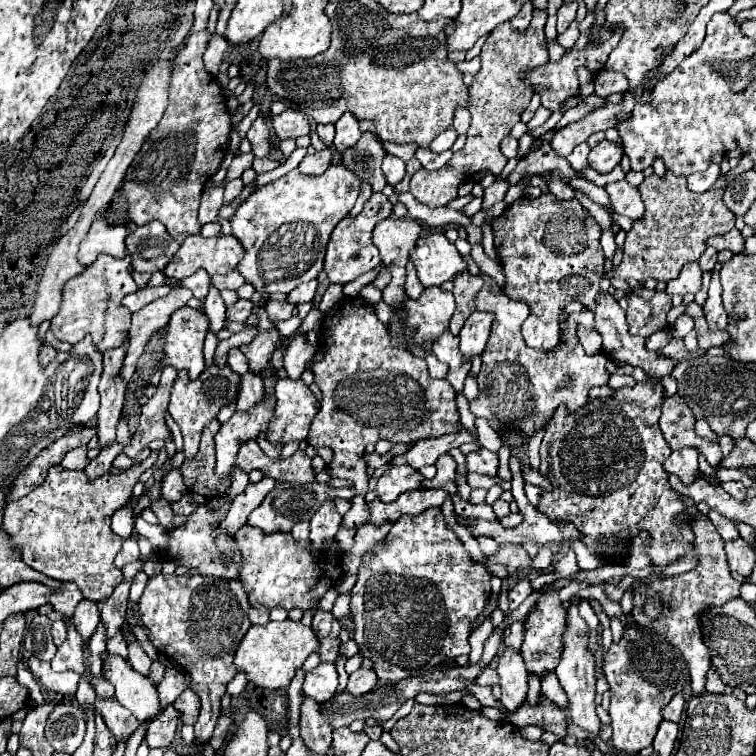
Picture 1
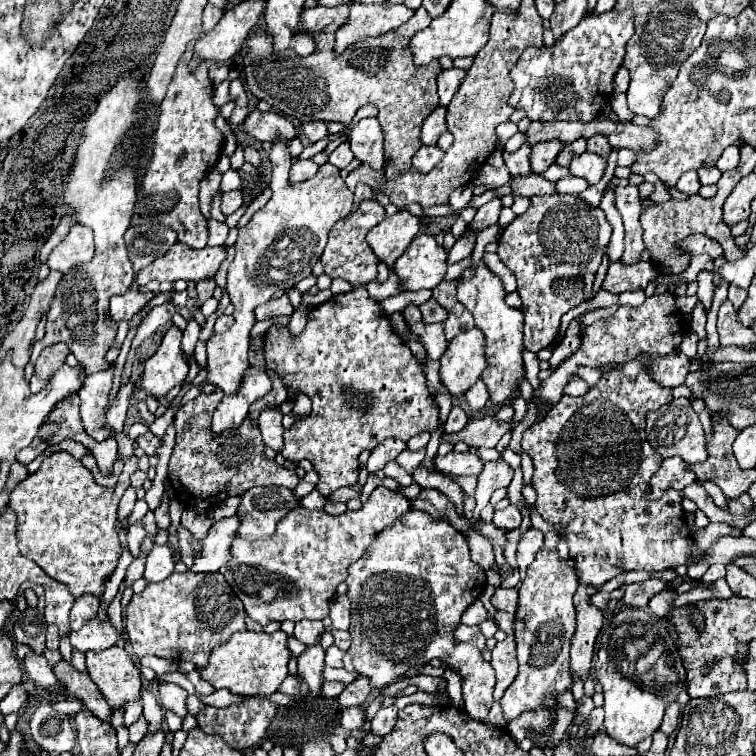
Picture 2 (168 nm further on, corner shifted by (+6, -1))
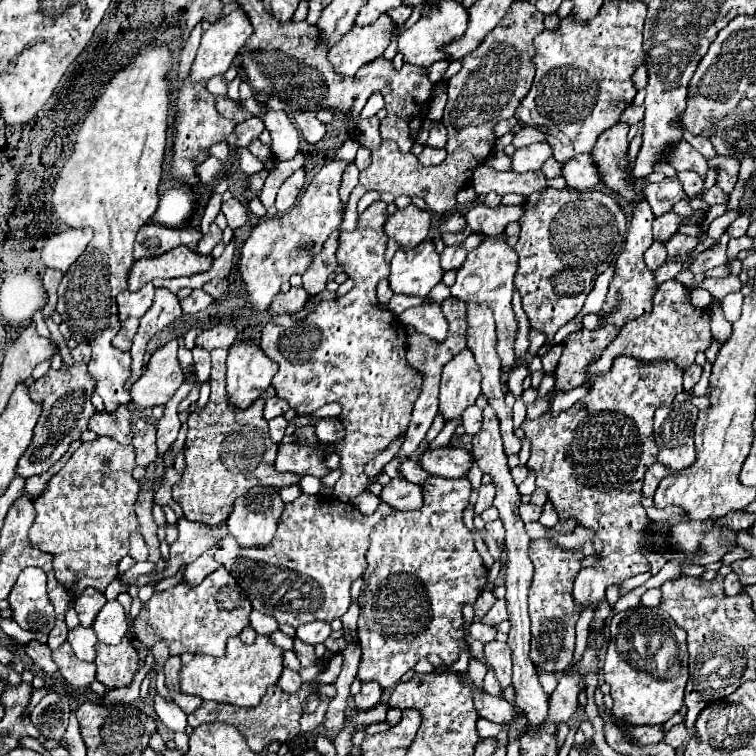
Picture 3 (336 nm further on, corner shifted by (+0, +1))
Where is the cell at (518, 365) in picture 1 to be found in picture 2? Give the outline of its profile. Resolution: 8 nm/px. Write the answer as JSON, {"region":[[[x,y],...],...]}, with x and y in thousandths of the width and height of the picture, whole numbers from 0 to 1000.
{"region":[[[640,347],[632,349],[627,368],[622,370],[606,370],[606,397],[624,413],[630,431],[643,444],[643,476],[646,484],[638,492],[638,503],[648,521],[651,537],[667,537],[677,534],[683,526],[683,519],[688,516],[688,505],[693,503],[693,455],[690,455],[690,431],[693,431],[693,415],[685,407],[675,407],[667,402],[667,378],[656,362],[651,362]]]}

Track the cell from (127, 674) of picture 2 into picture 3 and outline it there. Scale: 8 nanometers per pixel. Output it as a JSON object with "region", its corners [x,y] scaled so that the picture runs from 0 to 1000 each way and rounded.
{"region":[[[164,841],[159,852],[127,852],[127,899],[140,910],[169,907],[183,886],[183,862],[175,844]]]}

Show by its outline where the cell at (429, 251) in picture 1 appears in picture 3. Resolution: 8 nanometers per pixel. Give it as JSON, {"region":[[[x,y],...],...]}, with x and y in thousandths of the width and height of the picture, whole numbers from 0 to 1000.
{"region":[[[558,320],[545,331],[529,328],[516,349],[519,357],[513,373],[521,389],[566,392],[587,362],[571,320]]]}

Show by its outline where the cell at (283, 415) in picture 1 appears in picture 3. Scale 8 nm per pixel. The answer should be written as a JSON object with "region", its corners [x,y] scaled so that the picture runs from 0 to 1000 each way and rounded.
{"region":[[[368,550],[368,553],[357,556],[357,577],[360,577],[360,582],[362,582],[365,587],[370,587],[370,585],[373,585],[376,571],[378,571],[378,563],[381,563],[381,558],[378,558],[373,550]]]}

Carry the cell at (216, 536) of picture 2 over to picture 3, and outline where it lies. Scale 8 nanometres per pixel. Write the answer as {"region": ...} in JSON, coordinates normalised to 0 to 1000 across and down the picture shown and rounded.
{"region":[[[278,725],[278,728],[272,728],[262,741],[257,741],[257,743],[251,743],[251,746],[246,749],[241,767],[243,767],[249,775],[262,775],[275,759],[280,759],[283,754],[291,751],[291,746],[283,743],[283,730],[286,730],[286,725]]]}

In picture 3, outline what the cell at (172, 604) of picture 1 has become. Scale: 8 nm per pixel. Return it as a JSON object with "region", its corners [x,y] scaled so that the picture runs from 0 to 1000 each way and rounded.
{"region":[[[288,751],[280,757],[265,775],[249,778],[233,772],[225,780],[201,786],[193,804],[185,807],[185,815],[177,820],[177,833],[183,849],[201,857],[209,847],[220,847],[225,854],[225,865],[296,865],[299,847],[304,841],[315,841],[328,828],[328,812],[333,810],[333,799],[315,770],[304,762],[299,751]]]}

